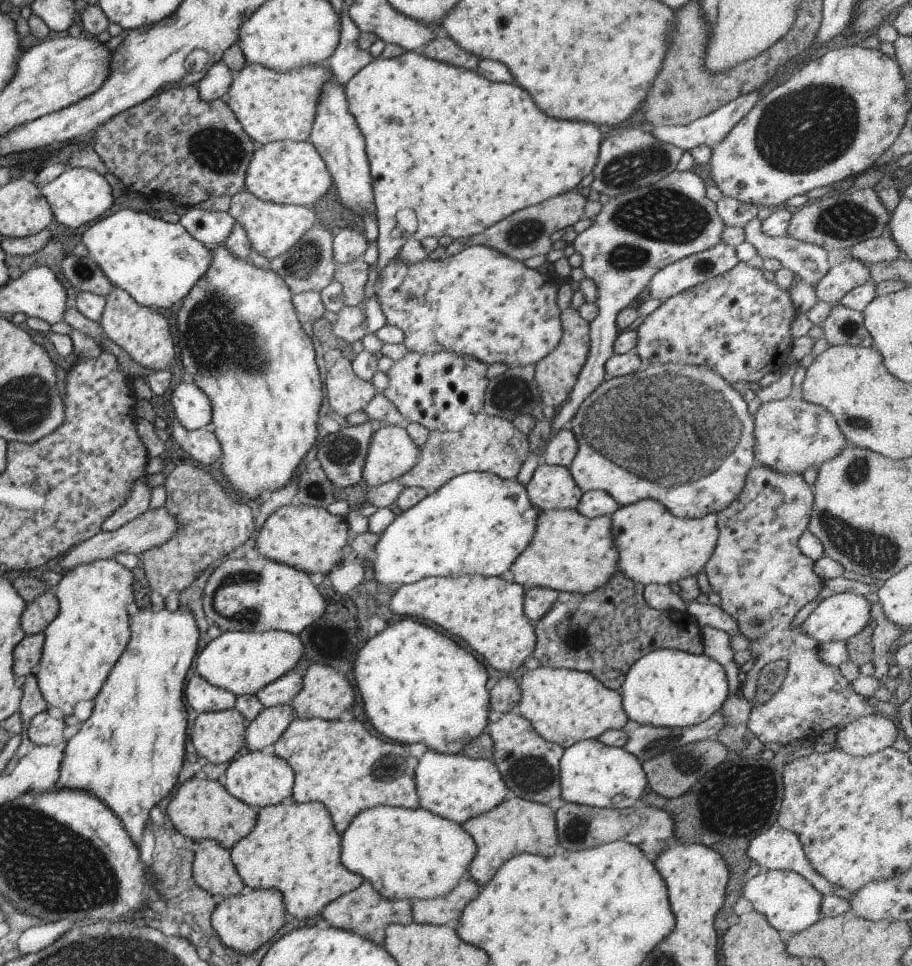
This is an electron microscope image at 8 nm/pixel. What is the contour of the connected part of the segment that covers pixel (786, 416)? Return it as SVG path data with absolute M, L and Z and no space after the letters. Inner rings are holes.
M802 398L772 400L761 403L752 416L753 454L756 464L783 475L801 475L807 468L817 470L824 462L835 458L846 446L834 416L815 403Z

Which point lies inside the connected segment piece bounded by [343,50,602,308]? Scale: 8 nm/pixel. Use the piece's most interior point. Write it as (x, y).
(450, 153)

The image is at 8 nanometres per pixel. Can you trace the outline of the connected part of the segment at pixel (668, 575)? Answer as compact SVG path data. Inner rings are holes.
M653 499L638 500L619 507L610 515L619 575L643 586L649 583L671 584L695 576L703 570L716 545L716 518L715 513L690 519L676 517Z

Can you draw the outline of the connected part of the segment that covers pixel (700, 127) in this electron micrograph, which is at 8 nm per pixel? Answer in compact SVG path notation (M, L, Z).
M756 89L739 95L688 125L659 125L650 133L655 139L684 151L700 144L712 149L753 108L759 99L758 92L759 89Z

